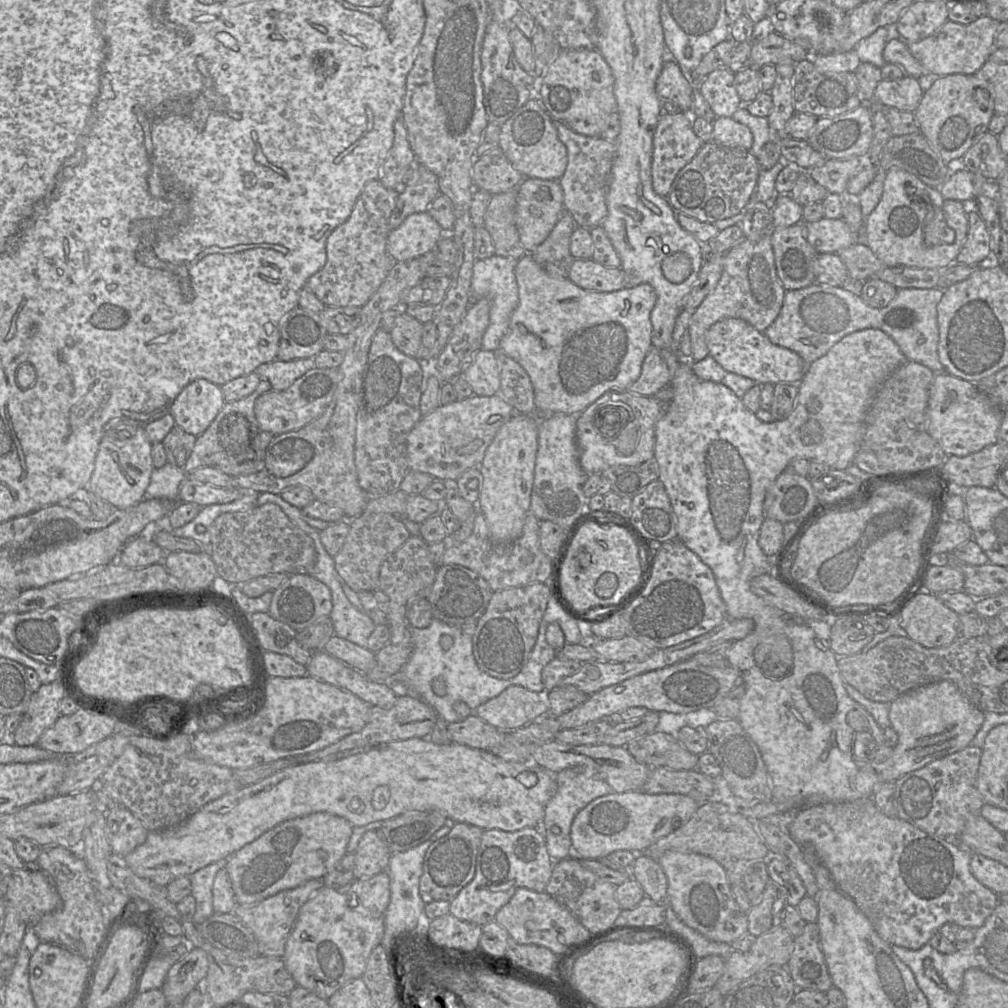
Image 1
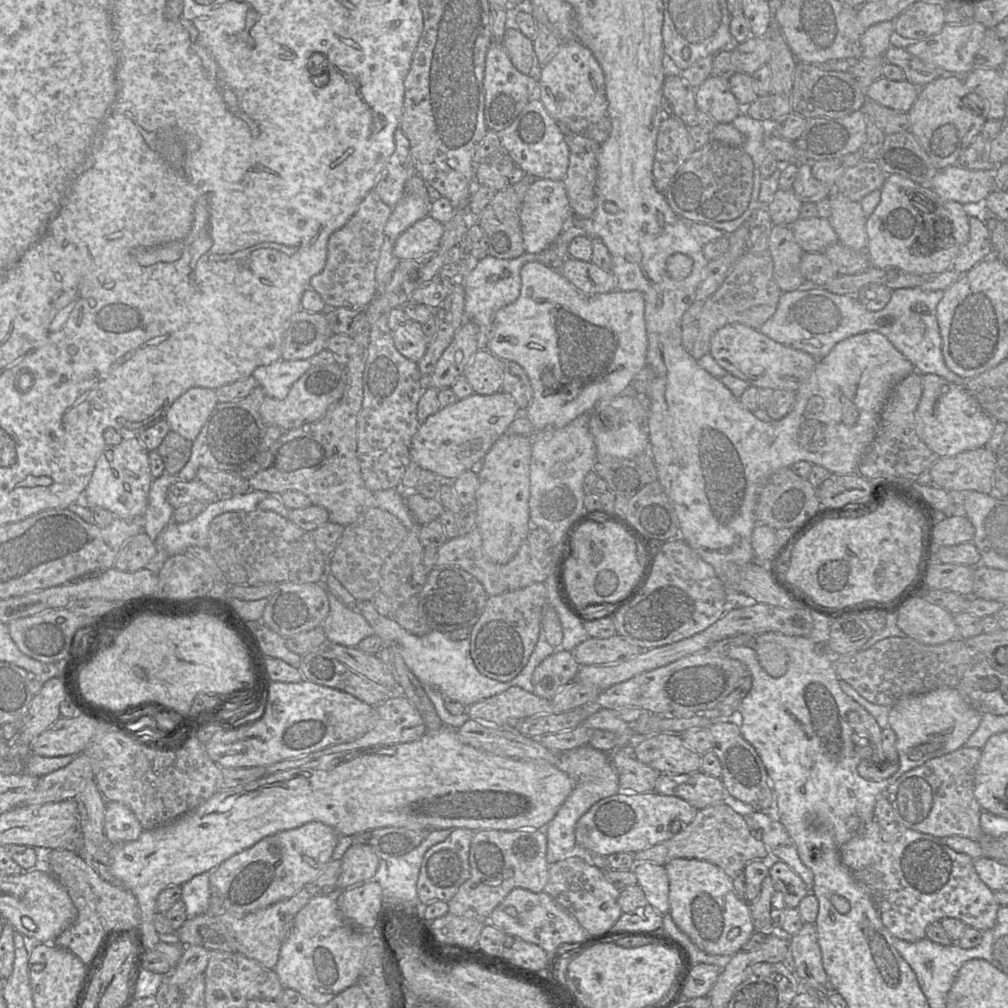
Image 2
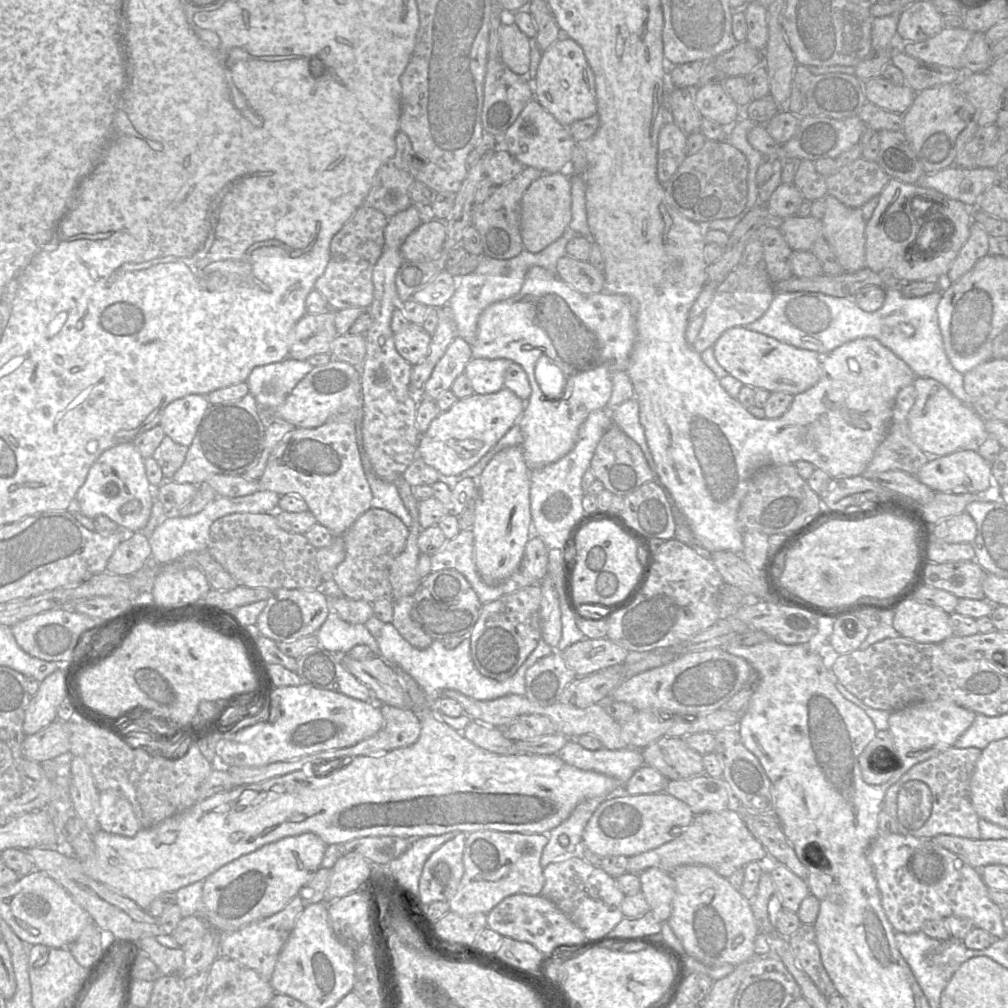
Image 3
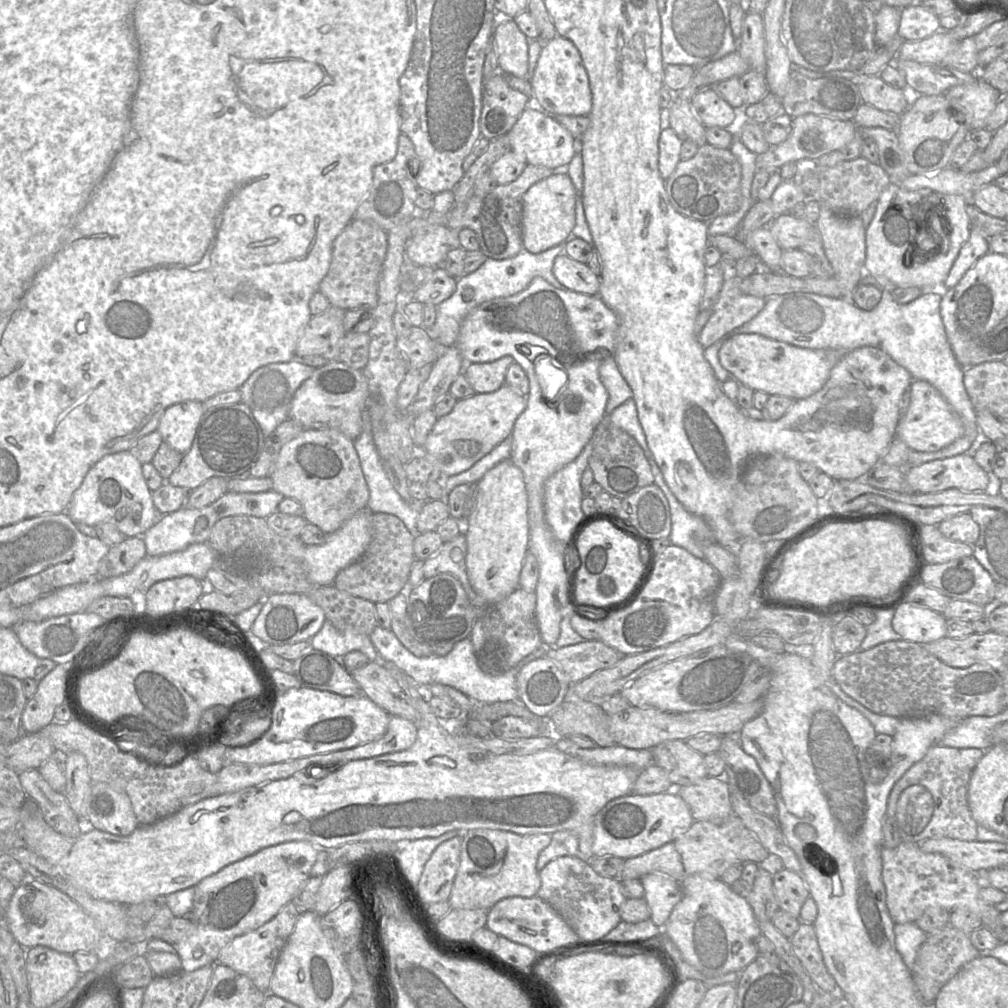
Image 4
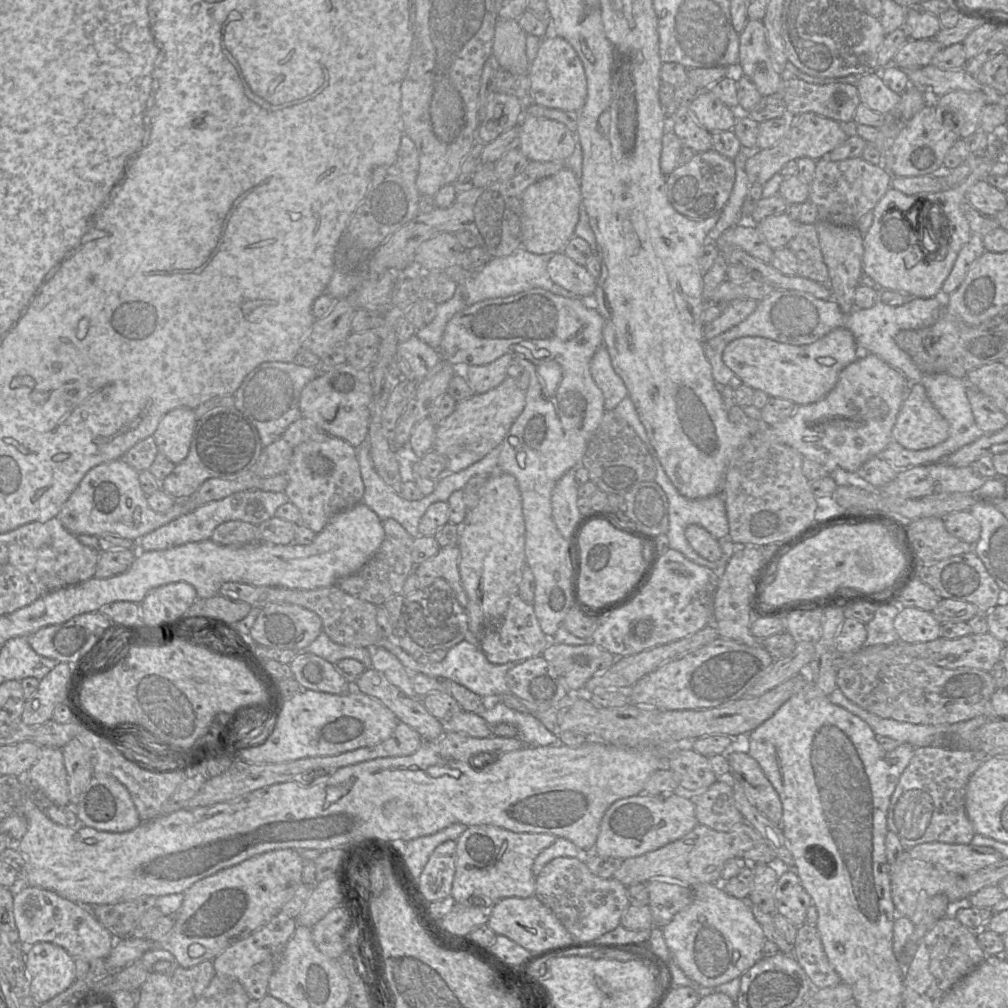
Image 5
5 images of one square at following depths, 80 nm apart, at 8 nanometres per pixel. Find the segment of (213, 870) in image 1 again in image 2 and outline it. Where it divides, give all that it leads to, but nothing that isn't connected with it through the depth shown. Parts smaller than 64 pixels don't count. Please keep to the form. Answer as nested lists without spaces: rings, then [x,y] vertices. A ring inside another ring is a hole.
[[[204,872],[195,875],[193,878],[181,885],[181,900],[186,905],[188,919],[207,913],[210,898],[210,877],[211,872]]]

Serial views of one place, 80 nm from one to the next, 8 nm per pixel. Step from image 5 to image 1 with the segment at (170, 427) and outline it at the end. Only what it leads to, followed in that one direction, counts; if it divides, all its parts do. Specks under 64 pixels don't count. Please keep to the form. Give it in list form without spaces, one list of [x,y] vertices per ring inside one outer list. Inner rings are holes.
[[[200,378],[191,381],[179,392],[168,413],[184,431],[198,437],[213,422],[224,404],[221,387]]]

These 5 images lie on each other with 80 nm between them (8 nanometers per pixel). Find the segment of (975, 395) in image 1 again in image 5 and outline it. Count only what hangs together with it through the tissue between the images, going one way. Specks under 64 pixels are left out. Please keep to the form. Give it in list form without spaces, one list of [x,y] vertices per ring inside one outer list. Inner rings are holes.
[[[910,383],[892,429],[893,441],[908,450],[923,450],[944,442],[949,436],[948,422],[942,417],[929,399],[924,386]]]

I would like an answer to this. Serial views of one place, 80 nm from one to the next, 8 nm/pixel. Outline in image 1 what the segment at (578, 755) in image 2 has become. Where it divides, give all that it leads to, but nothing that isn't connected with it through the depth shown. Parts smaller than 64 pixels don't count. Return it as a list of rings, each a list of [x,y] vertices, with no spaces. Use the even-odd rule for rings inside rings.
[[[569,768],[555,774],[556,791],[547,803],[544,812],[546,849],[553,861],[573,856],[570,838],[571,825],[576,814],[591,801],[613,792],[612,788],[597,776],[585,775],[582,770]]]

